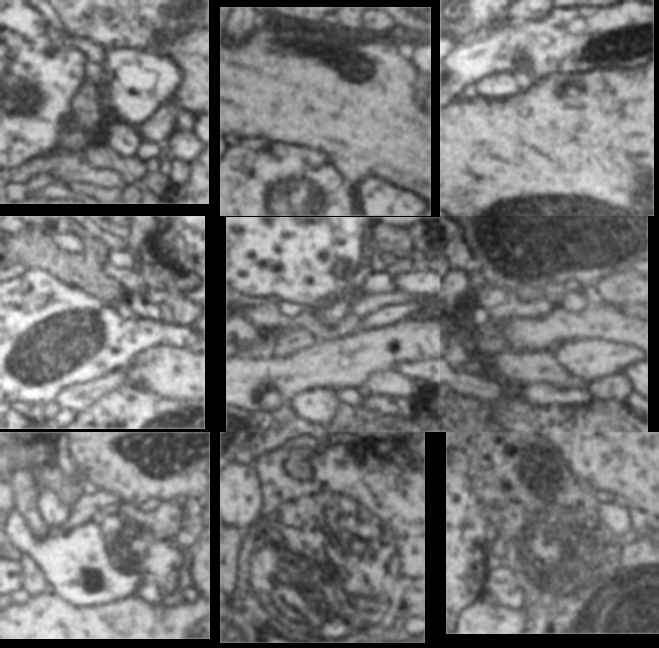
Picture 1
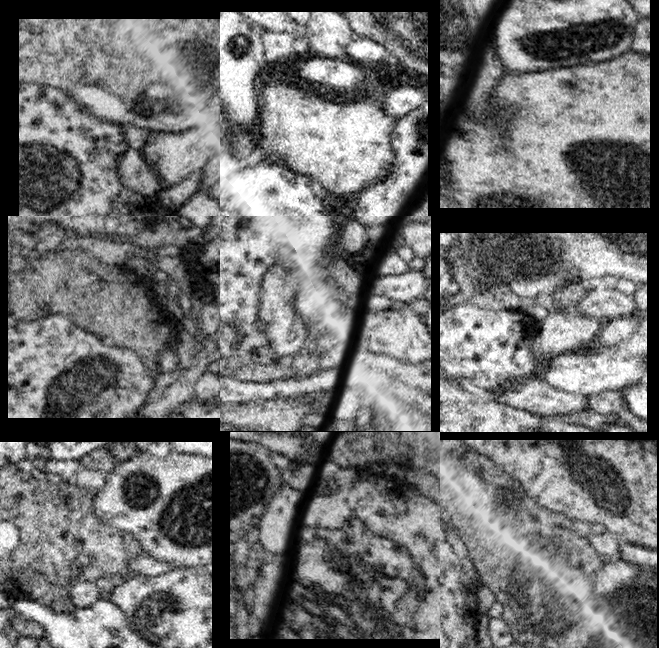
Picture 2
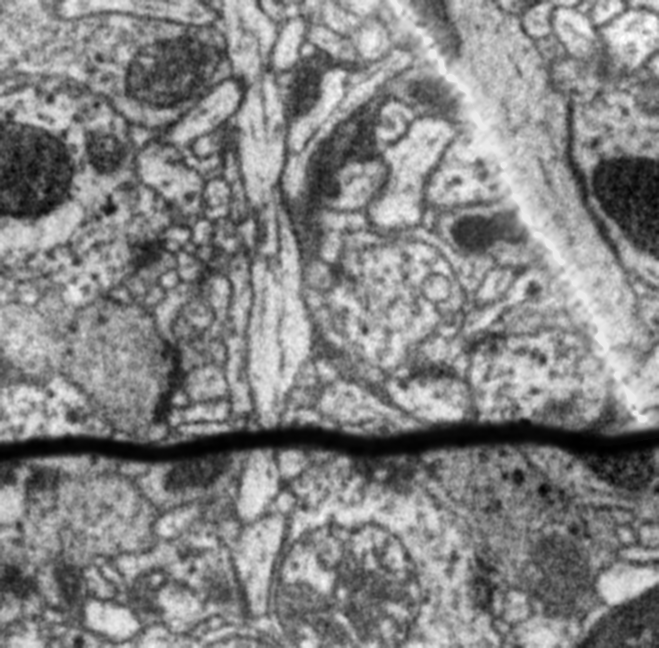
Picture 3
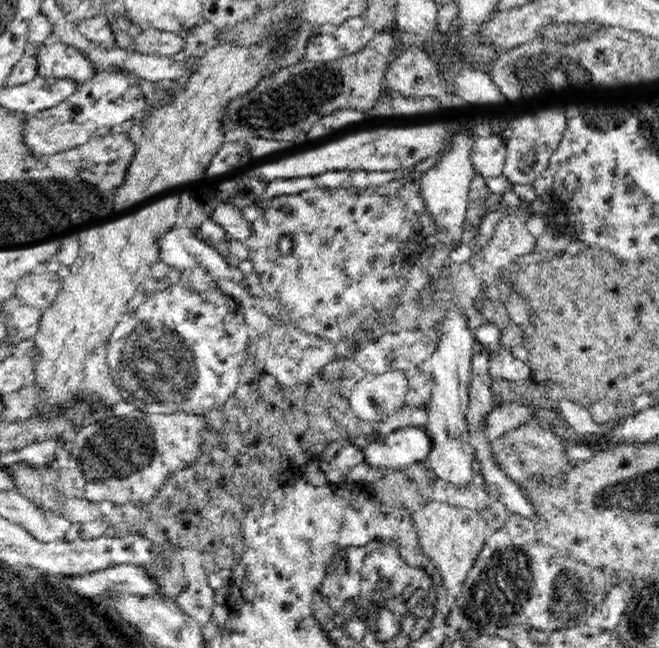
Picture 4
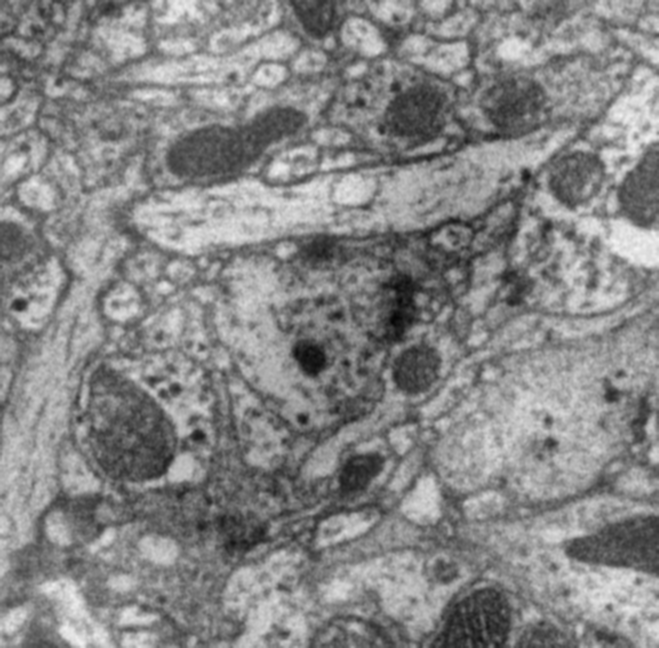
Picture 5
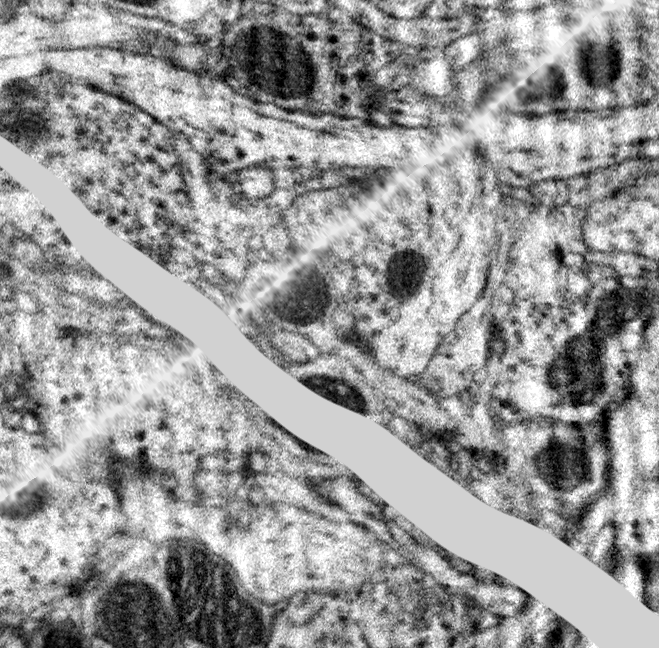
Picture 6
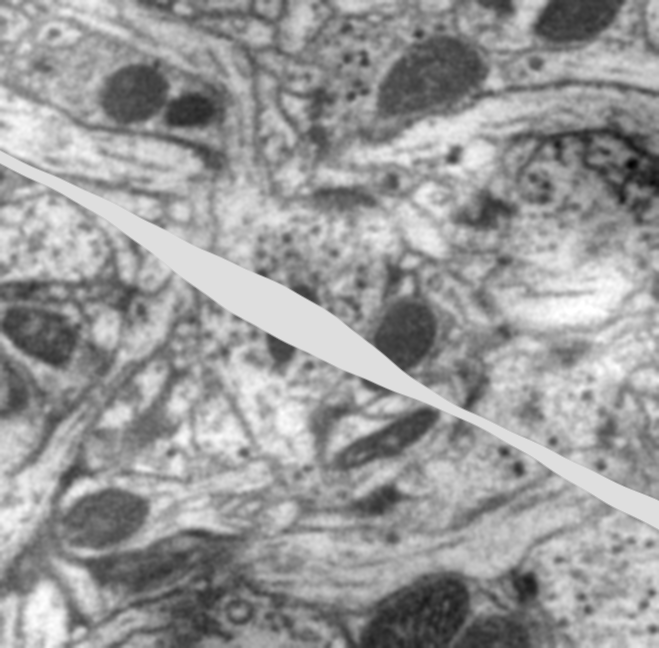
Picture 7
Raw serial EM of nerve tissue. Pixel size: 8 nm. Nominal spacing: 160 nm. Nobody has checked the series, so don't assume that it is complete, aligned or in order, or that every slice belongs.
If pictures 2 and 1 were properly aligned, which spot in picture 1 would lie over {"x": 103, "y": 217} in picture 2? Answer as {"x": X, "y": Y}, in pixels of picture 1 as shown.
{"x": 95, "y": 171}

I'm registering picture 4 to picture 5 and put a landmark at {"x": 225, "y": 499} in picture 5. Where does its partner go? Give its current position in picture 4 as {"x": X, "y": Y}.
{"x": 248, "y": 435}

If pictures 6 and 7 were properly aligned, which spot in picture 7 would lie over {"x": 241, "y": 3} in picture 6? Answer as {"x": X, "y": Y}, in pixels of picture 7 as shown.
{"x": 468, "y": 17}

